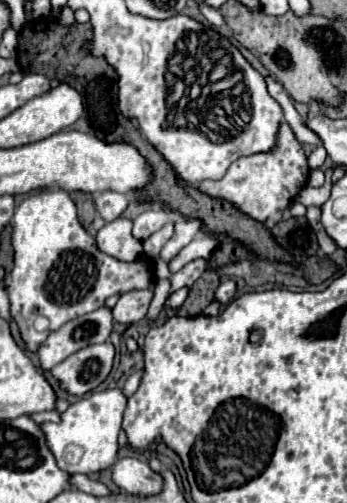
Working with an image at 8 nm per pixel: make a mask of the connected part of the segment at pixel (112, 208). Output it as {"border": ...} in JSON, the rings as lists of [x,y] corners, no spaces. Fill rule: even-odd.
{"border":[[[102,191],[94,195],[94,203],[96,203],[96,211],[104,221],[114,221],[128,207],[128,197],[116,191]]]}

